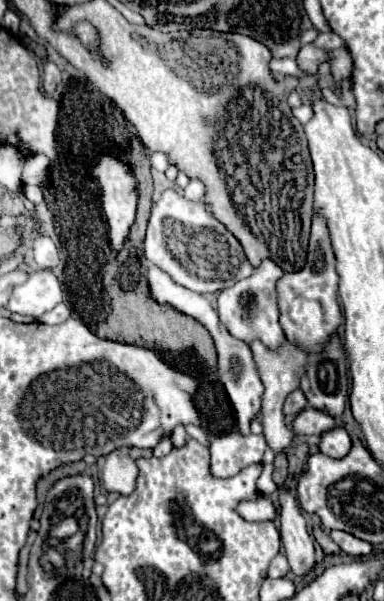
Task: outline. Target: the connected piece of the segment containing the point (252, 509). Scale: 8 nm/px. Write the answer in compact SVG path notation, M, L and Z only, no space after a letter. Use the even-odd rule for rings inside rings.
M259 495L257 501L243 501L243 503L239 503L237 511L247 521L273 521L277 517L275 505L267 497L263 497L263 495Z

